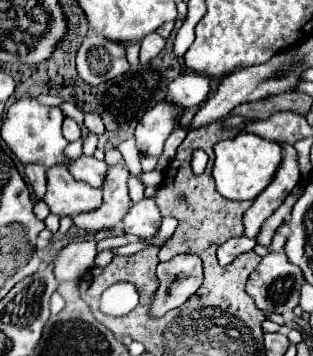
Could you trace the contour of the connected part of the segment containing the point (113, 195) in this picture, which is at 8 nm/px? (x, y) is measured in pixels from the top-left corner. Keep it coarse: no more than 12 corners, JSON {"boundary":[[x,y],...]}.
{"boundary":[[110,167],[102,195],[104,205],[80,213],[78,229],[112,229],[130,207],[128,167]]}

